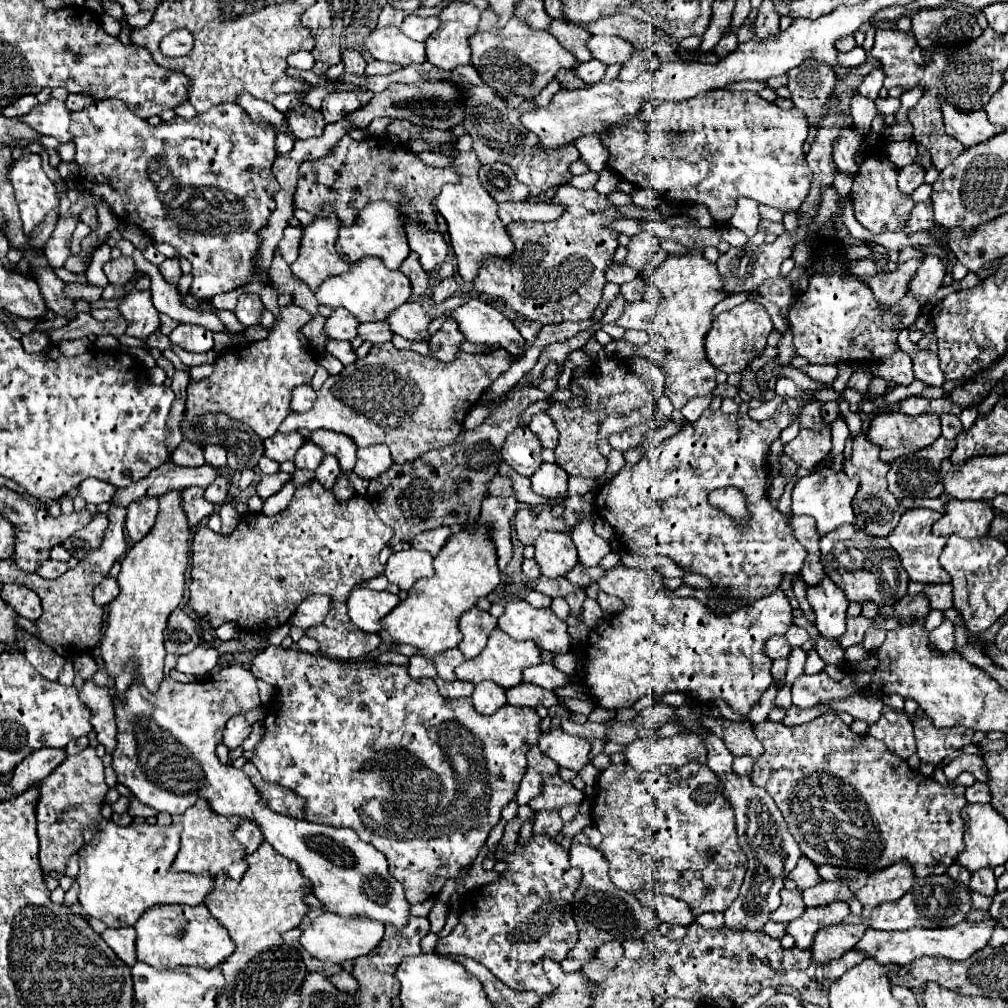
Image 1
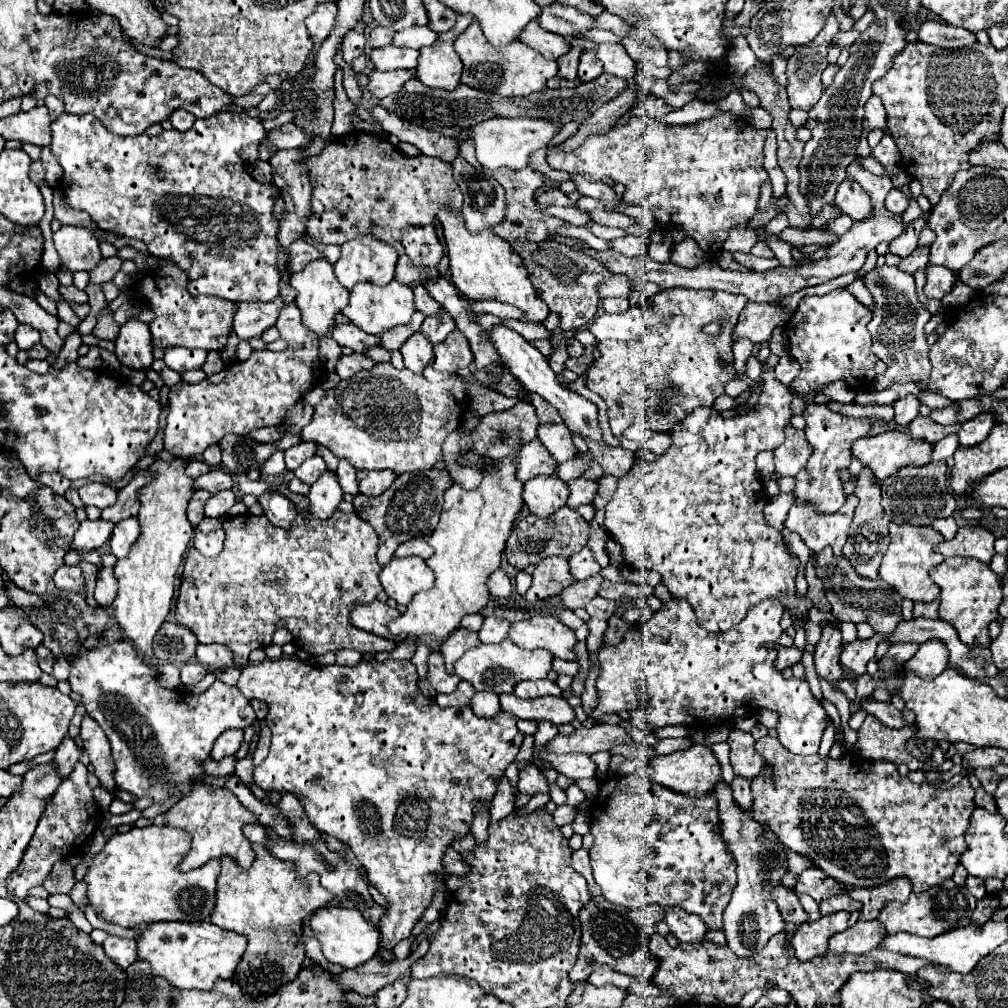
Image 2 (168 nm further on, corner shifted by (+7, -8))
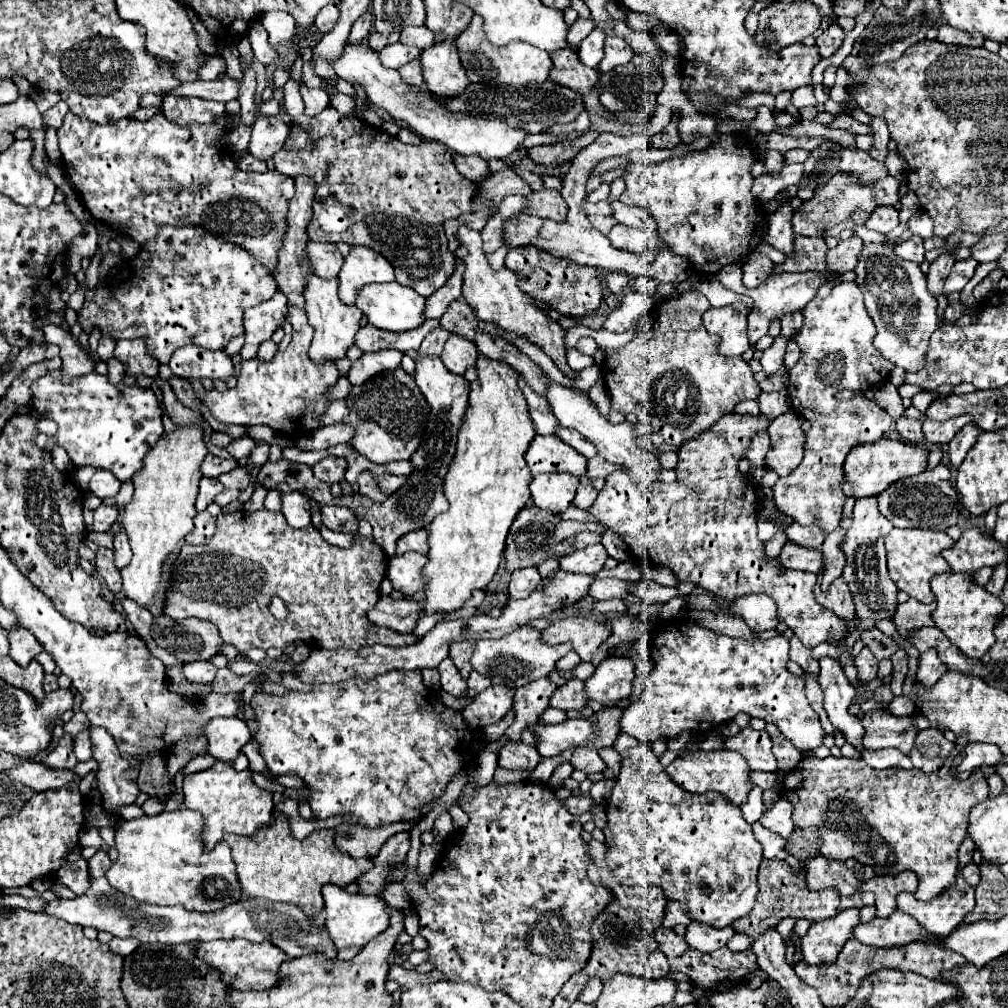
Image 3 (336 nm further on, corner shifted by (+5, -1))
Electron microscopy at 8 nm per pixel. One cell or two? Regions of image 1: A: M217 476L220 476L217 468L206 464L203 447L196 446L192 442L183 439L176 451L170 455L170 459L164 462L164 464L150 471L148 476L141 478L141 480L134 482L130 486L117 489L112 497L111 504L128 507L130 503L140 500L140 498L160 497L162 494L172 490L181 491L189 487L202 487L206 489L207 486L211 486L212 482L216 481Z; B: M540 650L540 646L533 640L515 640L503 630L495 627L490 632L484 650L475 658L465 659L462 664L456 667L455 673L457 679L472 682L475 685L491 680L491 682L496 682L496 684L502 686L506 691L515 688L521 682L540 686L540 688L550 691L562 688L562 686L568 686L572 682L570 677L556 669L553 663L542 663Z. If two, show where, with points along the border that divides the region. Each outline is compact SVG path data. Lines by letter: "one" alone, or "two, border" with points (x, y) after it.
A: two, border (170, 458), (182, 466), (205, 464)
B: two, border (541, 663), (529, 665), (522, 672), (523, 681)

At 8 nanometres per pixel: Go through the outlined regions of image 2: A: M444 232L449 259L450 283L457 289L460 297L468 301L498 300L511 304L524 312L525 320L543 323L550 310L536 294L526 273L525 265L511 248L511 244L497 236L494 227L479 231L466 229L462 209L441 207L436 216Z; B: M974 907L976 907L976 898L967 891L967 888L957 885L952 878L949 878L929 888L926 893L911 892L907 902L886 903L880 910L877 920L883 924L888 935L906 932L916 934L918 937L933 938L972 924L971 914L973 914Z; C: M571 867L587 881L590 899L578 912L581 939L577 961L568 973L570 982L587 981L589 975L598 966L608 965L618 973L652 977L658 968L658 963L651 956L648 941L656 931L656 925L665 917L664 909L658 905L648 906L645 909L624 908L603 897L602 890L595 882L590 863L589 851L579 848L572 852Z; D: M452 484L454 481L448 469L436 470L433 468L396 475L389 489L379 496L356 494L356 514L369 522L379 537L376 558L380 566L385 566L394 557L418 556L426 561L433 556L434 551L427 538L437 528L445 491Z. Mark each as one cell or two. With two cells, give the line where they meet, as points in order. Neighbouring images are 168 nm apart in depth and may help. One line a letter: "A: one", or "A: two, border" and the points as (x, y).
A: one
B: one
C: one
D: two, border (426, 538), (424, 536), (417, 536), (403, 541), (394, 550), (394, 556)

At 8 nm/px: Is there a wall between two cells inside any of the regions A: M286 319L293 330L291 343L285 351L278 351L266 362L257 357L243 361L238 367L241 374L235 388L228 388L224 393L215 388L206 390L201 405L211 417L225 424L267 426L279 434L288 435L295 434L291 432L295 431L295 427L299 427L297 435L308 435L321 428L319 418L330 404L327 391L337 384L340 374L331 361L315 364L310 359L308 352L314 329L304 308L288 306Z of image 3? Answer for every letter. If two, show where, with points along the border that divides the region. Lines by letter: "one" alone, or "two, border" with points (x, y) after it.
A: one

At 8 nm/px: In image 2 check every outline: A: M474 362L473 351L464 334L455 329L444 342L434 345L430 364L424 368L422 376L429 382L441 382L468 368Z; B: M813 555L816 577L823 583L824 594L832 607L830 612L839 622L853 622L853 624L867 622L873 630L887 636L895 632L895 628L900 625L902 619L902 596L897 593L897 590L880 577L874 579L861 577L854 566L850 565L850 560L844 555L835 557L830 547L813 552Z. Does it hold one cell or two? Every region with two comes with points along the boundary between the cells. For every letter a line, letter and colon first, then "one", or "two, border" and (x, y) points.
A: two, border (429, 364), (436, 370), (443, 372), (453, 371), (455, 373)
B: one

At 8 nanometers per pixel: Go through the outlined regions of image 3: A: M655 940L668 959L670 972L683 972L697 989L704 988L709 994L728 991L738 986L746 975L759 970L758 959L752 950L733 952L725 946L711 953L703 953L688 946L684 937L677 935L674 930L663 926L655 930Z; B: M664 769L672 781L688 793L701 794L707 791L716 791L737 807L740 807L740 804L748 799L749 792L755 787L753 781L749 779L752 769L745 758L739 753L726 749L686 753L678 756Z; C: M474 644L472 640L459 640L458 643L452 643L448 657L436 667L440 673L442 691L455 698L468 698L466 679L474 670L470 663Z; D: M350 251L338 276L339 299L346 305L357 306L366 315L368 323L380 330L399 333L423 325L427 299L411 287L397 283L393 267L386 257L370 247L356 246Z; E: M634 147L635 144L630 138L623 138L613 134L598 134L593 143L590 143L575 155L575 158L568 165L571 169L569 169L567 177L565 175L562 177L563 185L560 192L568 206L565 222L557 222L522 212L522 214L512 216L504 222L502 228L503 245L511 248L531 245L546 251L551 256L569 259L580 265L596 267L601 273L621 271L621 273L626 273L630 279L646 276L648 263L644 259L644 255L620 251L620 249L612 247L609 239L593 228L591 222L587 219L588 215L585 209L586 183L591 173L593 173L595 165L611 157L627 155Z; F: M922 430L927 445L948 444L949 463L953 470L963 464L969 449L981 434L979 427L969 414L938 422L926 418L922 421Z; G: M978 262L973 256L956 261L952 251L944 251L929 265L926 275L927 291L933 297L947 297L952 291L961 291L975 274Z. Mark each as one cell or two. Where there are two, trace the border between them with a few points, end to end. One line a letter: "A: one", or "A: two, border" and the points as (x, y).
A: one
B: one
C: two, border (448, 655), (460, 676), (465, 680)
D: two, border (395, 280), (367, 284), (357, 294), (354, 302), (355, 305)
E: one
F: two, border (973, 422), (971, 421), (965, 425), (948, 443)
G: two, border (955, 260), (943, 283), (943, 289), (948, 293)

